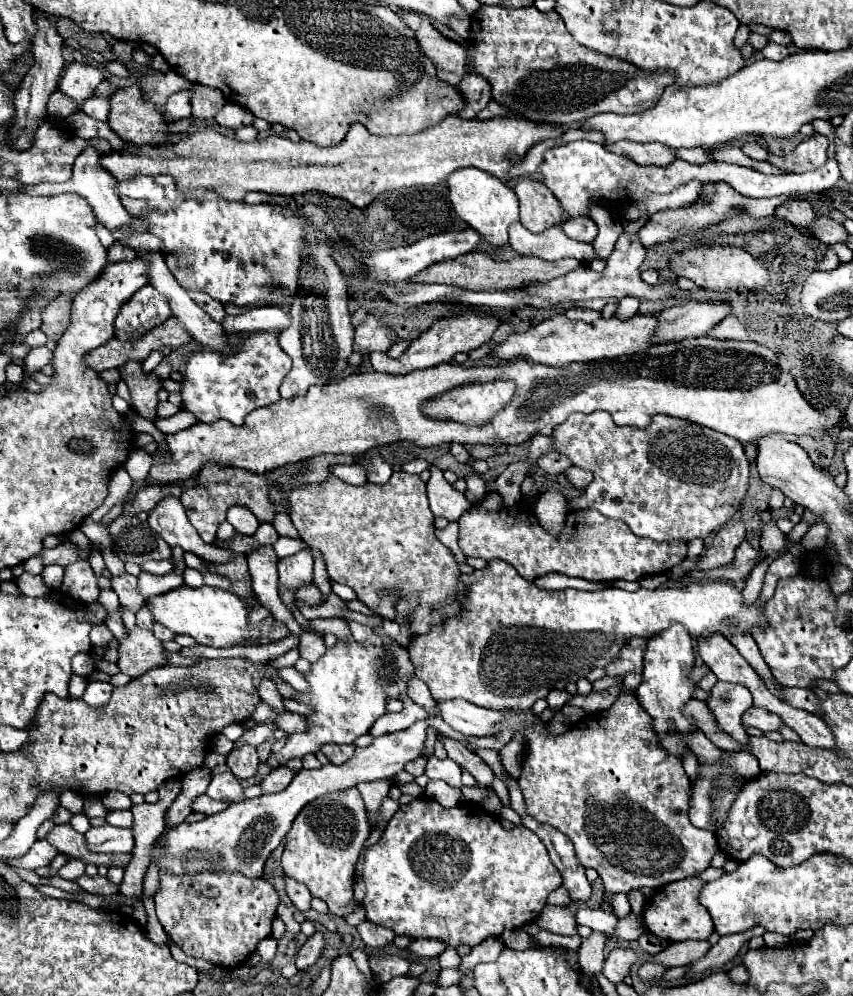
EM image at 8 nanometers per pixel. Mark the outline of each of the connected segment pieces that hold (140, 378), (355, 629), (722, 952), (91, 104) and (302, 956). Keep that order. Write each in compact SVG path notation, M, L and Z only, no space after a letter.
M127 362L117 368L121 378L127 382L127 388L131 392L131 402L137 408L137 414L141 414L147 420L157 418L157 392L161 388L159 378L153 374L143 374L142 364L139 362Z
M348 621L348 625L353 638L355 638L357 642L365 642L365 640L373 633L371 628L355 621Z
M755 926L743 934L729 934L729 936L721 936L719 942L703 956L699 958L699 962L691 962L687 966L687 976L697 976L697 974L703 974L703 972L709 972L709 970L715 970L715 968L721 968L725 962L733 960L741 948L741 944L745 940L751 940L753 936L763 936L765 934L765 928L763 926Z
M91 96L91 98L87 98L87 102L83 102L83 112L91 118L107 122L107 116L111 110L109 100L111 100L111 96Z
M315 932L299 950L299 954L295 956L295 966L301 970L301 968L309 968L317 962L317 958L321 956L321 950L325 946L325 940L323 940L323 934L321 932Z

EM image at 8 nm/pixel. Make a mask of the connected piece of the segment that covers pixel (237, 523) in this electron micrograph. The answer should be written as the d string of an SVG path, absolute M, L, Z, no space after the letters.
M233 506L227 512L227 522L233 524L233 528L243 534L243 536L253 536L255 530L259 528L257 518L251 514L251 510L243 508L243 506Z

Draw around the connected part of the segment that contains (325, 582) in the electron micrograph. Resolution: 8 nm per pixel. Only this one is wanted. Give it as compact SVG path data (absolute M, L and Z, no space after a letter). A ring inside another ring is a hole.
M311 550L313 556L315 556L315 570L313 570L313 584L321 590L321 594L325 598L329 598L331 594L331 584L329 584L329 576L327 576L327 570L325 570L325 562L321 558L321 554L317 550Z

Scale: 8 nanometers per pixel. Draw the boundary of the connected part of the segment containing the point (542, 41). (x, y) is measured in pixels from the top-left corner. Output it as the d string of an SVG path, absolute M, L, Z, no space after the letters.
M481 6L471 20L471 58L475 74L483 76L491 84L493 100L509 108L511 114L547 122L557 126L579 124L599 112L615 114L639 114L655 106L663 90L673 84L673 74L645 72L619 58L609 58L593 52L579 44L565 28L563 18L551 10L547 14L539 12L535 6L527 8L501 8L501 6Z

